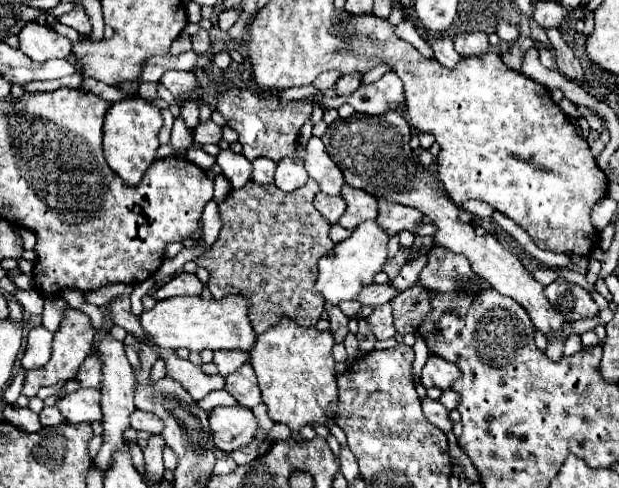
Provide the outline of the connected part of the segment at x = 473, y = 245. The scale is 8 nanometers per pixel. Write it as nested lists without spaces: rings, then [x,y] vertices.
[[[397,111],[385,115],[357,113],[349,119],[339,117],[333,125],[327,127],[327,133],[321,137],[321,141],[325,143],[325,151],[337,163],[337,167],[341,167],[351,187],[363,189],[373,197],[383,197],[391,203],[415,207],[425,213],[425,217],[439,229],[433,237],[433,243],[465,255],[479,277],[483,277],[503,295],[509,295],[511,299],[521,303],[521,307],[529,313],[535,329],[541,331],[547,339],[551,333],[559,333],[561,339],[567,341],[569,335],[563,331],[563,325],[569,321],[551,307],[543,293],[543,285],[537,283],[533,275],[521,265],[521,261],[511,251],[507,251],[493,235],[487,233],[485,237],[477,237],[471,223],[459,221],[459,207],[449,199],[449,195],[445,195],[445,191],[441,191],[435,175],[415,163],[409,139],[411,127],[407,119]]]

